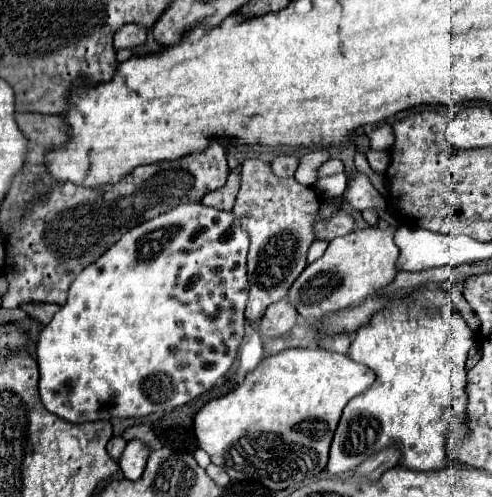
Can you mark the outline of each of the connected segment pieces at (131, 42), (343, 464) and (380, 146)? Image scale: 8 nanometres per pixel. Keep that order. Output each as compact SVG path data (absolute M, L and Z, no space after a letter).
M129 23L129 25L123 25L119 29L119 33L115 33L113 45L115 45L115 49L133 49L133 47L145 43L145 37L147 37L145 27Z
M427 285L417 287L413 293L405 297L401 295L383 311L375 313L371 321L355 333L355 339L349 347L349 357L373 369L377 377L365 393L353 397L343 409L341 421L337 425L337 431L331 443L327 471L331 475L349 471L361 465L361 461L365 461L371 453L377 453L387 445L399 445L399 449L403 451L401 465L407 469L417 469L417 471L443 469L449 463L447 447L445 447L449 431L455 429L455 433L461 439L467 435L465 361L467 361L469 349L473 347L471 337L475 339L475 333L467 327L465 319L457 311L449 293L443 291L441 287L433 287L433 289Z
M387 124L375 128L375 131L371 131L369 139L371 139L371 149L375 149L375 151L389 151L393 146L393 141L395 141L393 129Z

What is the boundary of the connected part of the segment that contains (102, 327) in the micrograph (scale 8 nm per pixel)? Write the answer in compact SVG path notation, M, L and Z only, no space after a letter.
M183 203L173 207L171 211L145 221L131 231L123 233L123 237L109 247L95 263L83 269L69 287L67 303L55 313L49 325L39 335L37 343L37 363L39 363L39 393L41 401L53 415L69 421L69 423L85 423L85 421L109 421L113 417L143 417L159 411L173 411L181 407L201 393L209 391L217 379L221 379L235 361L237 349L245 337L245 303L249 293L247 279L247 249L249 235L241 227L239 219L231 211L221 211L207 207L203 203Z

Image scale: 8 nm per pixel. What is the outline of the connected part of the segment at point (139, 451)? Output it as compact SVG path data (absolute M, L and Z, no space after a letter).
M139 439L129 441L121 455L121 461L119 461L123 475L131 481L137 481L137 477L141 477L141 473L145 469L149 453L151 453L151 449L143 441L139 441Z

